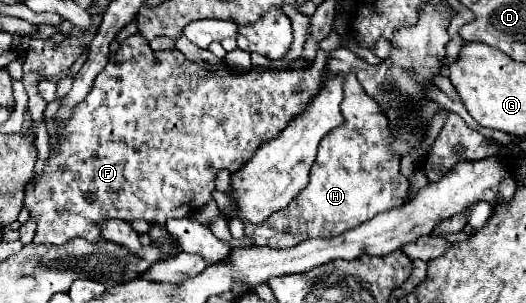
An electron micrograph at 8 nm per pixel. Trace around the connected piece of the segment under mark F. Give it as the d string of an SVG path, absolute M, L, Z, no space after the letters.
M331 31L329 37L319 43L319 51L315 63L311 69L295 69L295 71L249 71L249 73L233 73L227 67L219 67L219 69L209 69L203 67L199 63L191 63L185 59L185 55L181 51L153 51L149 47L149 43L145 41L145 37L141 37L139 33L127 37L119 51L115 55L109 57L105 69L97 75L97 81L93 83L93 89L89 91L89 95L85 97L85 101L81 101L75 109L71 119L67 121L67 127L63 131L61 141L57 141L57 145L51 147L51 155L47 159L45 165L45 173L39 177L37 183L27 183L25 185L25 207L29 209L29 213L33 217L37 217L37 233L35 233L35 243L43 243L43 245L63 245L73 237L83 237L87 241L99 241L99 229L101 229L101 221L103 219L125 219L125 221L133 221L133 219L143 219L147 223L165 223L169 217L187 217L187 213L203 207L205 203L211 201L211 193L215 191L215 173L219 169L227 169L227 171L237 171L241 169L241 165L245 165L245 161L249 161L249 157L253 157L253 149L257 149L257 145L261 145L261 141L269 141L269 137L277 137L277 133L281 133L281 129L285 129L285 121L289 121L289 117L293 117L293 113L301 113L301 109L305 109L305 105L311 101L311 97L319 91L319 81L321 81L321 73L327 62L330 50L333 48L331 42L337 42L337 48L341 46L342 38L335 31Z

